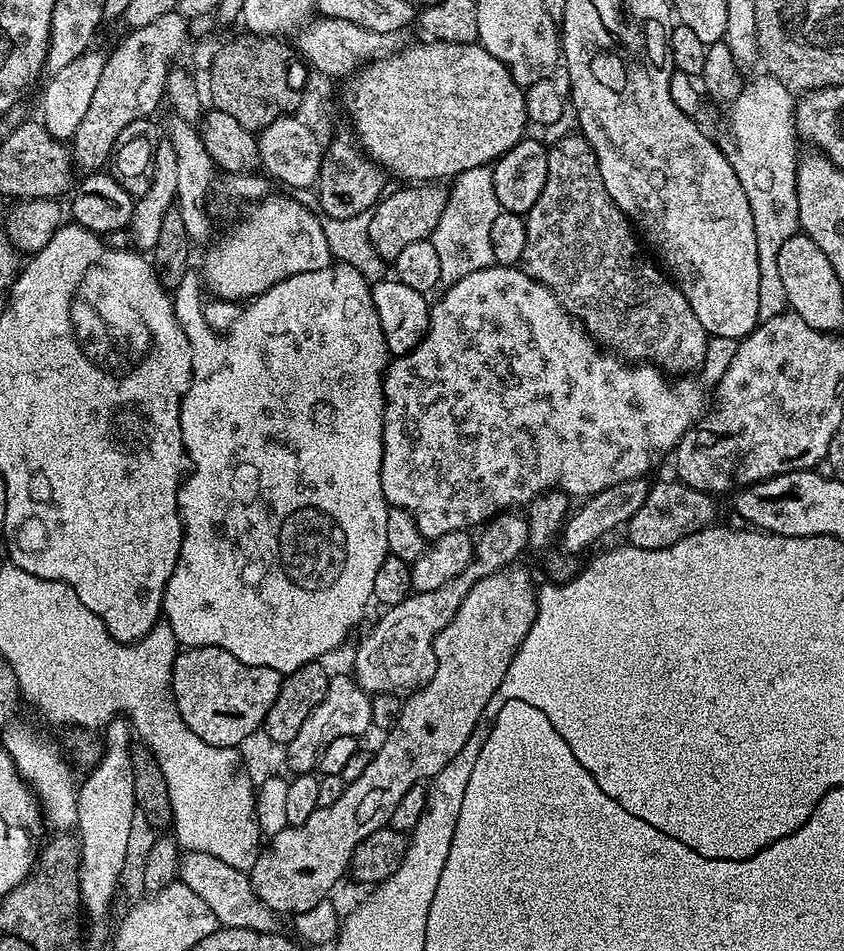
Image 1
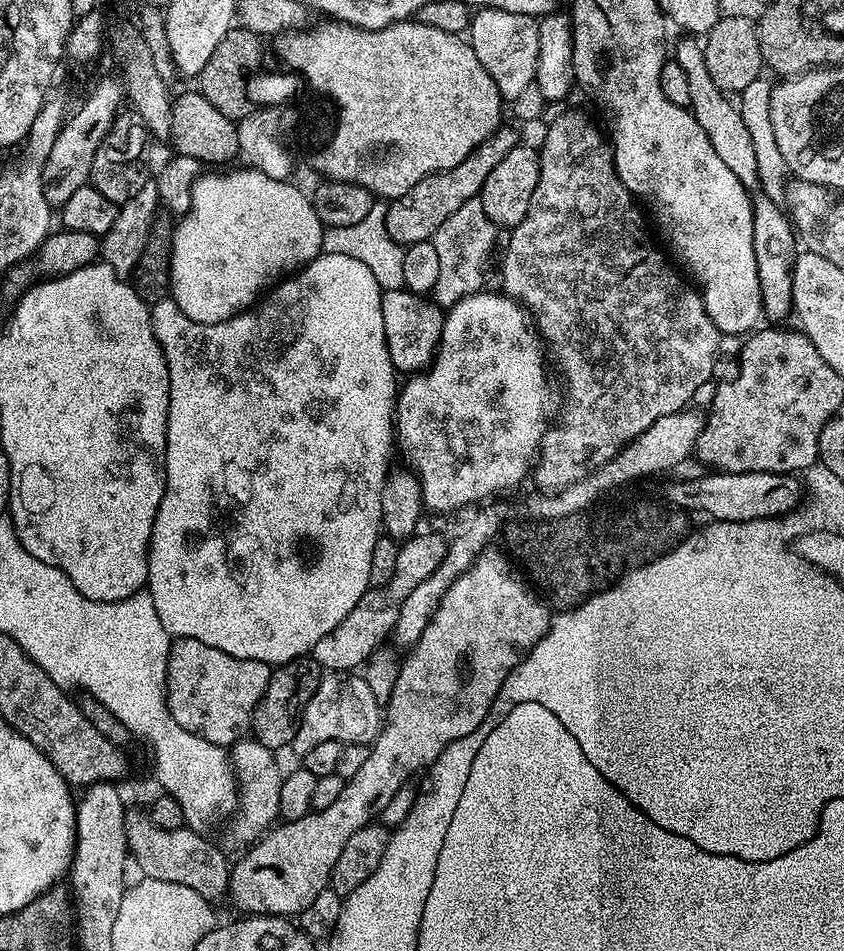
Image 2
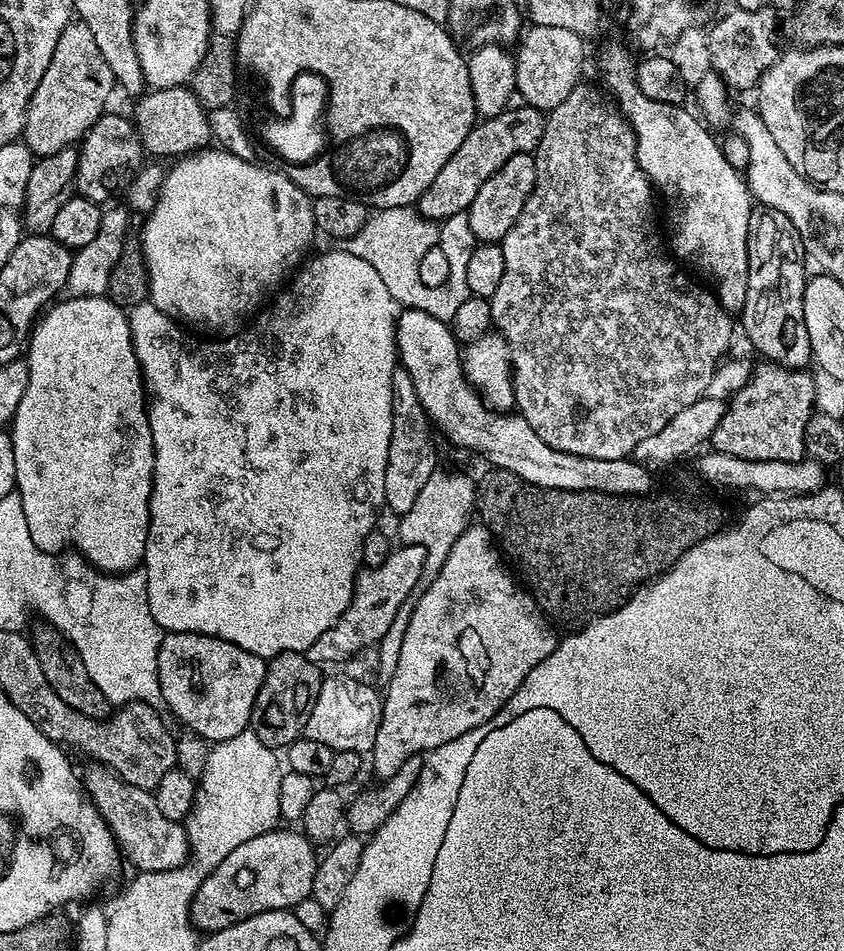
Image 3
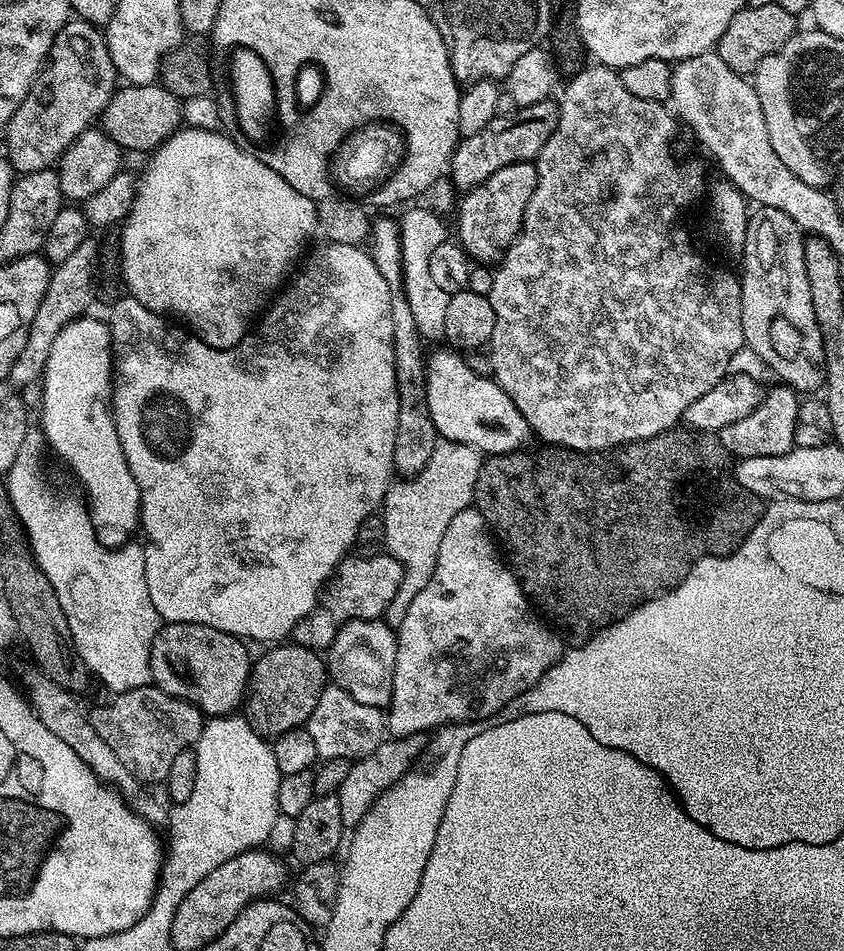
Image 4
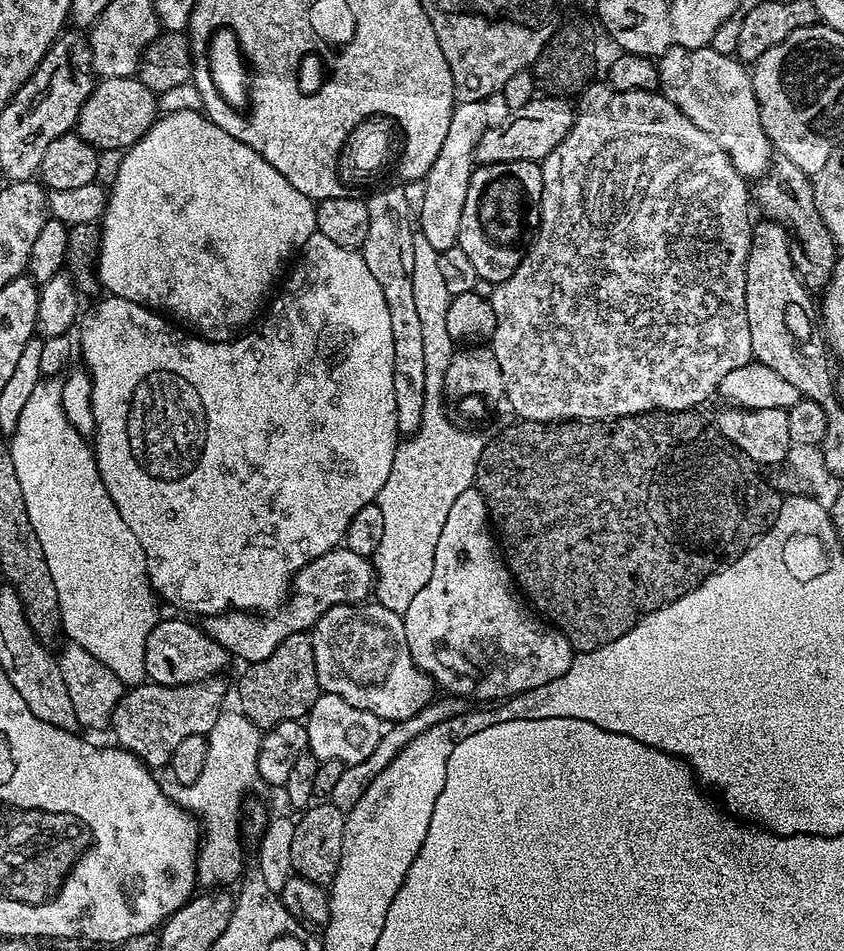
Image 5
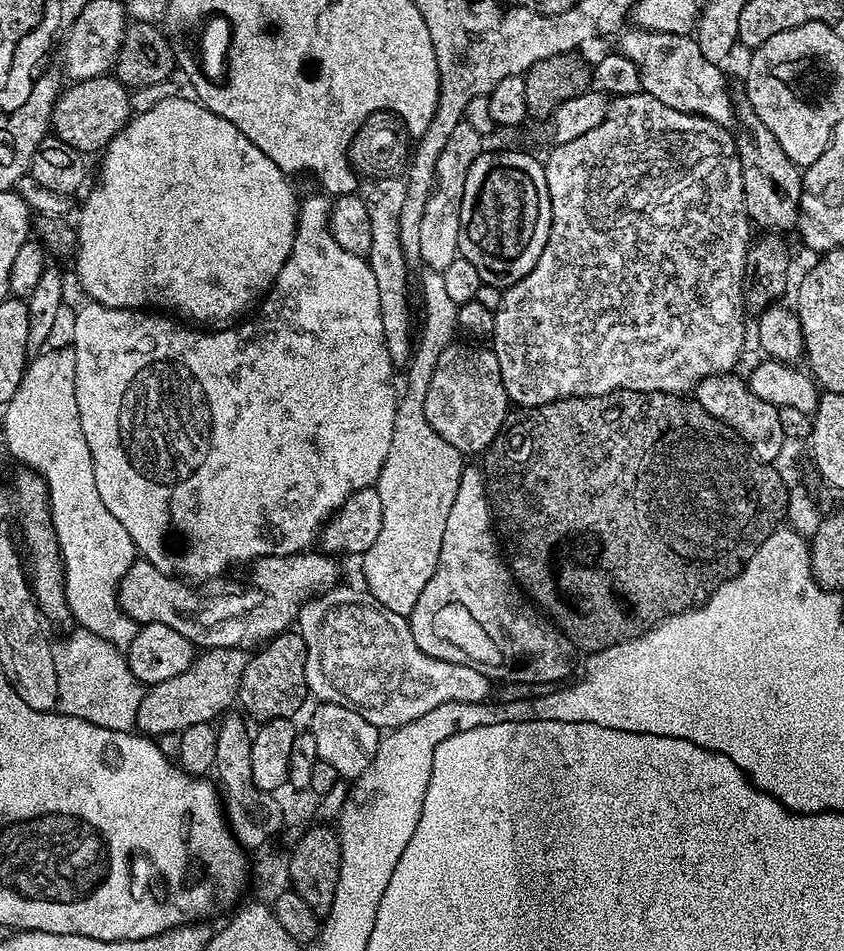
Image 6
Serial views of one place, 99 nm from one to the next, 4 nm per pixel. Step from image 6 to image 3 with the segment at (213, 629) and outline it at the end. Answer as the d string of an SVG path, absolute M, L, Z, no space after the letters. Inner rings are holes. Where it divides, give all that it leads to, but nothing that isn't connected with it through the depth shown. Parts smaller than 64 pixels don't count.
M404 544L393 547L386 562L382 562L378 567L365 567L357 572L350 606L346 606L344 615L336 624L330 626L308 647L306 655L310 662L321 666L340 664L343 660L350 659L355 652L376 646L386 630L390 630L394 614L398 614L398 610L409 603L408 595L419 582L420 575L424 572L424 564L428 561L428 553L422 545Z

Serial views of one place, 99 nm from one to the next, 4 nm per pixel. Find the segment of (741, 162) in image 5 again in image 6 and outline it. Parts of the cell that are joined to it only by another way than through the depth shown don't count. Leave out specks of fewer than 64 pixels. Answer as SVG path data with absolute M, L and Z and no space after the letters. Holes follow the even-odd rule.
M625 31L619 37L618 48L626 58L630 58L630 62L638 66L643 91L658 98L658 102L666 102L666 106L674 106L674 110L695 112L723 128L731 129L736 124L736 106L734 96L728 93L725 69L709 62L691 35L631 31Z

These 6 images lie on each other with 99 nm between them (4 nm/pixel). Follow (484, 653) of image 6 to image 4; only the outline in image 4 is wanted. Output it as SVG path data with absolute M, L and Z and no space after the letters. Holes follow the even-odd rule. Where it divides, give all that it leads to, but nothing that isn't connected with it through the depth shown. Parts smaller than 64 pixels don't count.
M470 506L450 518L450 526L442 534L442 546L438 546L434 574L418 598L410 602L410 610L398 626L392 701L386 709L387 731L393 737L406 736L416 734L416 728L440 724L445 718L484 716L484 712L505 704L508 696L516 696L520 688L529 688L555 660L554 634L502 559L484 515Z

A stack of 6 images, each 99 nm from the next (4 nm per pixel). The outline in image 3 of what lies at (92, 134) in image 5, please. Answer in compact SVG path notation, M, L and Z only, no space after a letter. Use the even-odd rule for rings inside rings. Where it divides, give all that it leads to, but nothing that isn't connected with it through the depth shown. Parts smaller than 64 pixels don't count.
M191 87L154 88L145 91L137 100L140 101L137 102L136 109L130 112L130 116L136 125L136 132L140 135L140 144L149 157L180 158L203 149L212 140L208 112Z

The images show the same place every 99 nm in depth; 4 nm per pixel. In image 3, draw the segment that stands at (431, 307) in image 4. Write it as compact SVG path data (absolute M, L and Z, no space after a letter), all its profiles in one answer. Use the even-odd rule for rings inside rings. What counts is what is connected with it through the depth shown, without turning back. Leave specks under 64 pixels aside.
M415 207L381 208L373 211L362 228L347 241L346 251L370 262L374 266L374 270L378 270L378 278L382 278L382 282L386 282L386 290L390 290L392 299L401 309L422 308L426 304L424 295L428 296L430 289L424 286L419 278L419 262L422 260L423 254L431 247L439 245L439 242L440 224L421 216Z

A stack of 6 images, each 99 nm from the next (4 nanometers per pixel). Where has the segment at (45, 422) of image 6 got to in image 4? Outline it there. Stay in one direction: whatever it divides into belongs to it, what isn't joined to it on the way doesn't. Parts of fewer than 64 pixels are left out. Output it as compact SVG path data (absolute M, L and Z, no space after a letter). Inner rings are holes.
M29 427L26 434L26 442L22 442L22 451L18 454L18 462L14 462L14 466L6 473L6 483L8 485L8 497L12 503L12 509L16 512L16 519L22 525L23 531L26 533L26 543L32 549L32 556L36 560L36 565L42 570L42 574L46 574L46 578L50 578L50 586L54 586L54 594L58 594L58 602L62 606L62 614L66 614L66 622L70 622L70 634L74 638L74 646L76 652L80 656L81 662L88 667L89 673L93 677L96 676L109 688L109 693L125 692L126 690L134 690L135 688L146 688L152 684L152 675L150 674L150 646L154 642L154 638L158 634L158 630L162 627L162 621L158 610L154 610L154 606L150 602L150 590L146 586L146 562L144 561L144 549L136 542L123 544L120 548L108 548L96 539L96 529L92 526L92 520L88 517L88 509L83 503L80 504L76 500L70 498L66 500L55 500L52 492L48 489L48 484L44 481L44 476L40 473L40 455L46 452L46 441L44 433L39 427Z

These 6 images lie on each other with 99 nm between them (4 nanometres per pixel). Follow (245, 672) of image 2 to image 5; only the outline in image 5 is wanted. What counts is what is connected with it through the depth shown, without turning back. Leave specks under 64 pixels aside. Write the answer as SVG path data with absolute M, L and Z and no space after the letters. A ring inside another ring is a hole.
M161 619L150 630L150 638L146 638L146 677L153 684L165 684L166 686L182 686L183 684L197 684L203 680L211 680L221 675L220 671L230 663L228 652L214 638L205 634L199 623L191 624L188 620L164 620Z

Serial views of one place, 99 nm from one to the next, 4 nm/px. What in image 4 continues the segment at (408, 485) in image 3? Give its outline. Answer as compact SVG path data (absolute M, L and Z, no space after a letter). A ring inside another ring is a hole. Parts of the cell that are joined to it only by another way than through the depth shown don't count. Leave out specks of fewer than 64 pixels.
M380 214L377 216L380 217L378 217L377 220L375 217L375 219L373 219L370 224L370 243L367 245L366 251L368 255L372 257L374 266L378 266L378 274L382 274L382 278L386 278L386 286L392 295L390 298L390 322L394 322L394 366L396 367L396 389L398 390L398 430L394 434L394 462L392 463L392 466L401 477L411 478L419 474L419 472L424 469L426 462L430 462L430 454L434 454L434 450L436 449L438 443L438 437L436 435L436 427L434 426L434 422L430 418L430 410L426 406L426 370L424 369L426 363L426 351L424 352L423 348L425 345L422 343L422 337L420 335L420 331L418 330L418 322L414 322L414 314L410 314L410 302L406 302L406 298L404 297L404 267L402 266L402 242L400 241L400 225L395 219L391 220L391 218L388 217L391 215Z

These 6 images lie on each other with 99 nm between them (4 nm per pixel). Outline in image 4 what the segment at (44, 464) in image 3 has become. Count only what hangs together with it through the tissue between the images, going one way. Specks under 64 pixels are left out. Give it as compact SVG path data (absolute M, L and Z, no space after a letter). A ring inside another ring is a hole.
M85 314L79 319L70 321L68 325L54 339L54 344L50 349L50 354L46 360L44 375L42 377L42 385L44 384L44 393L40 396L40 421L38 427L44 433L44 439L47 447L52 448L68 463L68 468L74 475L80 479L80 484L84 487L84 492L88 495L86 499L86 507L88 509L88 517L92 520L92 526L96 529L96 539L108 548L120 548L123 544L129 543L133 539L132 536L137 535L140 528L140 491L138 484L134 482L134 476L130 474L130 466L126 462L126 454L122 454L122 442L118 438L118 430L116 423L112 417L112 386L114 383L114 357L112 354L112 332L109 330L107 323L103 319L95 320L92 314Z

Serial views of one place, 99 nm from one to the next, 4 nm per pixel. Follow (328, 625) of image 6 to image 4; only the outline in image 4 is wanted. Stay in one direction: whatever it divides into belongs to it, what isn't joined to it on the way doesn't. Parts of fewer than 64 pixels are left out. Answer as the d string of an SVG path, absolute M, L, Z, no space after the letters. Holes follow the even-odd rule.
M383 619L346 622L326 649L326 671L331 683L346 690L350 698L358 698L358 702L381 710L387 709L392 701L395 661L396 632L393 625Z

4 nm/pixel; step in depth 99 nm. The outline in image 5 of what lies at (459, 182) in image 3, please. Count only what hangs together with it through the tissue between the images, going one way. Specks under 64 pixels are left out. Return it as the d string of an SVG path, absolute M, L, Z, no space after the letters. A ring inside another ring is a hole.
M540 94L526 106L515 109L501 124L493 123L478 138L476 147L476 164L497 164L498 162L514 162L515 160L534 160L542 162L570 134L576 121L577 109L571 99L562 96Z

